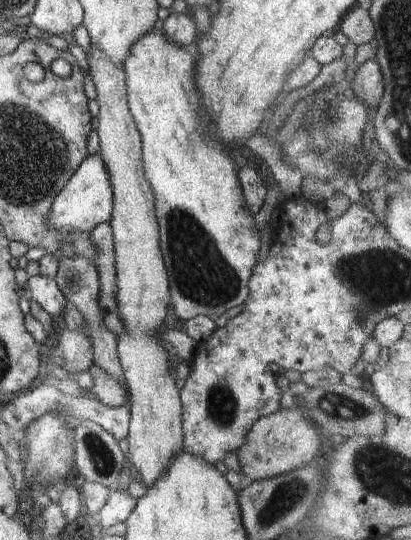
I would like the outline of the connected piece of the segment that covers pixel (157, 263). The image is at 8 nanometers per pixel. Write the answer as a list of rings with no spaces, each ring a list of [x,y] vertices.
[[[92,45],[91,52],[87,54],[90,64],[90,76],[93,86],[97,91],[97,104],[99,104],[99,126],[97,126],[98,136],[101,146],[101,158],[105,162],[105,168],[111,178],[113,186],[113,210],[111,216],[111,229],[113,230],[115,261],[116,261],[116,282],[118,305],[118,316],[125,326],[125,332],[117,336],[117,355],[123,370],[127,391],[130,394],[130,422],[128,427],[127,444],[132,468],[137,470],[143,486],[151,488],[153,482],[165,472],[169,460],[184,451],[184,431],[182,428],[182,405],[180,400],[180,390],[175,385],[169,373],[168,354],[159,345],[155,334],[164,328],[164,320],[167,308],[171,303],[167,270],[164,266],[163,256],[159,248],[158,225],[155,214],[155,198],[153,190],[149,186],[144,173],[144,161],[142,156],[142,141],[139,130],[135,125],[131,110],[128,104],[127,84],[125,72],[121,66],[115,66],[109,58]]]

